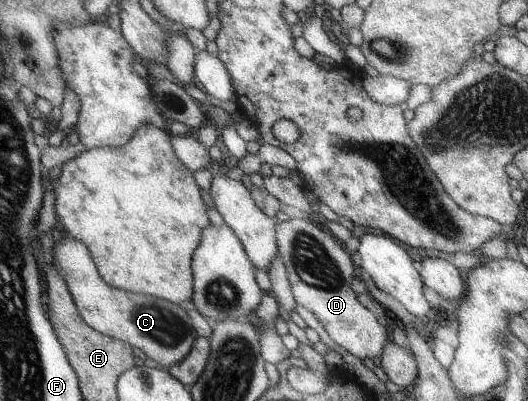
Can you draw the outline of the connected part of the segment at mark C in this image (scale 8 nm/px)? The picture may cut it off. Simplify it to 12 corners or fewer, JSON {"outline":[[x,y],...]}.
{"outline":[[63,235],[54,264],[83,321],[163,369],[199,335],[174,302],[111,286]]}

